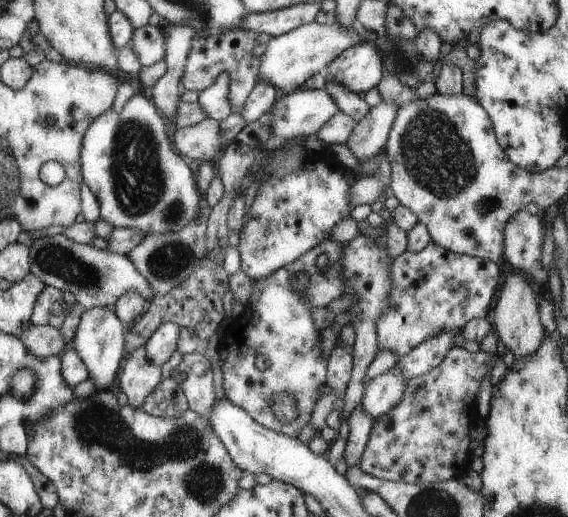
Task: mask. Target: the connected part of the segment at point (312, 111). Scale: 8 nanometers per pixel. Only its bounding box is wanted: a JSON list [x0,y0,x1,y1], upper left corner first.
[272,89,340,140]

